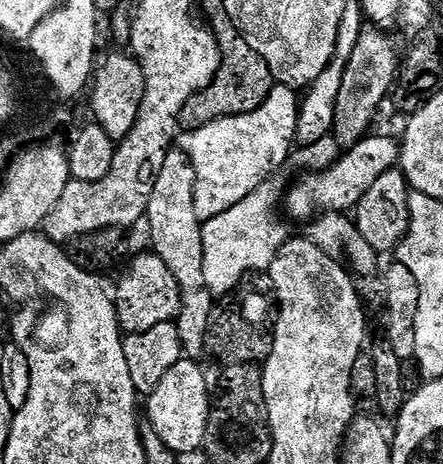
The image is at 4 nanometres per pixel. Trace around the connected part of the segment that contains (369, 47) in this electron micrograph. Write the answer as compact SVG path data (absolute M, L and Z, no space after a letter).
M365 27L360 33L357 45L353 47L353 55L345 67L344 78L341 80L341 91L337 95L335 126L343 129L344 138L359 139L368 132L371 120L379 113L383 100L388 100L393 86L399 76L401 66L401 51L395 46L390 32L379 27Z

